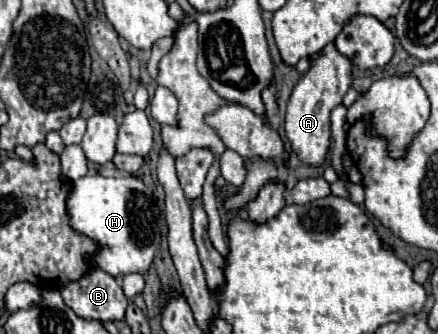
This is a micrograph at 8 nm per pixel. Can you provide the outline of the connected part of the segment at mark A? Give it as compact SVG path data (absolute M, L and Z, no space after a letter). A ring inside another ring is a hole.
M327 44L323 50L311 56L311 68L297 82L287 104L285 114L285 134L291 142L293 152L301 162L319 166L325 162L329 144L331 144L331 110L341 104L345 92L353 84L353 62L343 56L335 44Z

